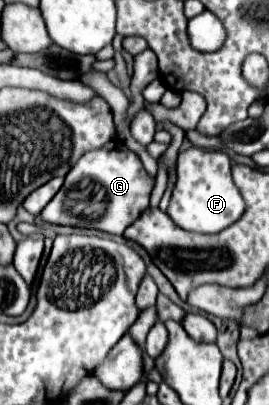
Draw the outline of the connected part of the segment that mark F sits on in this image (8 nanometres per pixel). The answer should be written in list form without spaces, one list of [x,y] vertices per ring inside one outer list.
[[[188,148],[178,154],[176,184],[172,190],[172,200],[168,206],[168,216],[184,230],[200,234],[216,234],[226,226],[234,224],[244,214],[244,200],[232,182],[230,158],[220,150]]]

